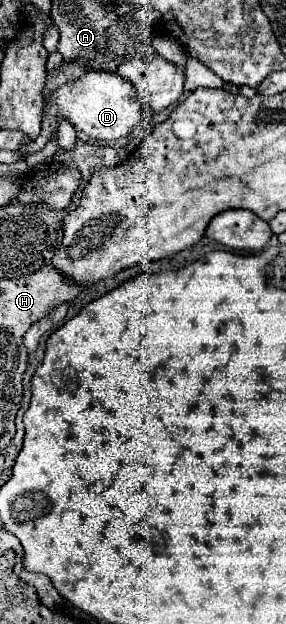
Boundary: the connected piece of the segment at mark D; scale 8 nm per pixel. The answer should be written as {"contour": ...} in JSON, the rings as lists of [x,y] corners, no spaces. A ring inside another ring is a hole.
{"contour":[[[84,72],[78,80],[64,84],[50,96],[50,102],[44,106],[44,122],[38,140],[30,146],[28,154],[44,148],[50,132],[56,132],[58,116],[66,116],[76,128],[98,140],[118,140],[128,136],[144,120],[144,104],[136,94],[136,86],[116,72]]]}

